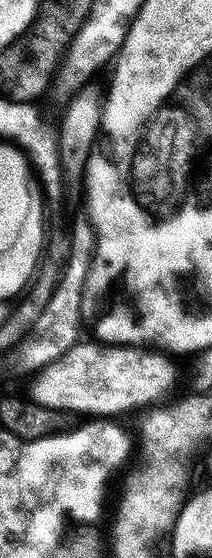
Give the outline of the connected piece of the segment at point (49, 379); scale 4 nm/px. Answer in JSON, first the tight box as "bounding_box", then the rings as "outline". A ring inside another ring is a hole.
{"bounding_box":[32,341,177,419],"outline":[[[90,341],[82,345],[75,343],[57,361],[36,374],[32,400],[43,407],[65,409],[68,413],[89,413],[85,415],[93,419],[117,419],[120,413],[129,413],[132,409],[145,411],[164,402],[161,400],[176,387],[177,365],[172,356],[153,347]]]}

